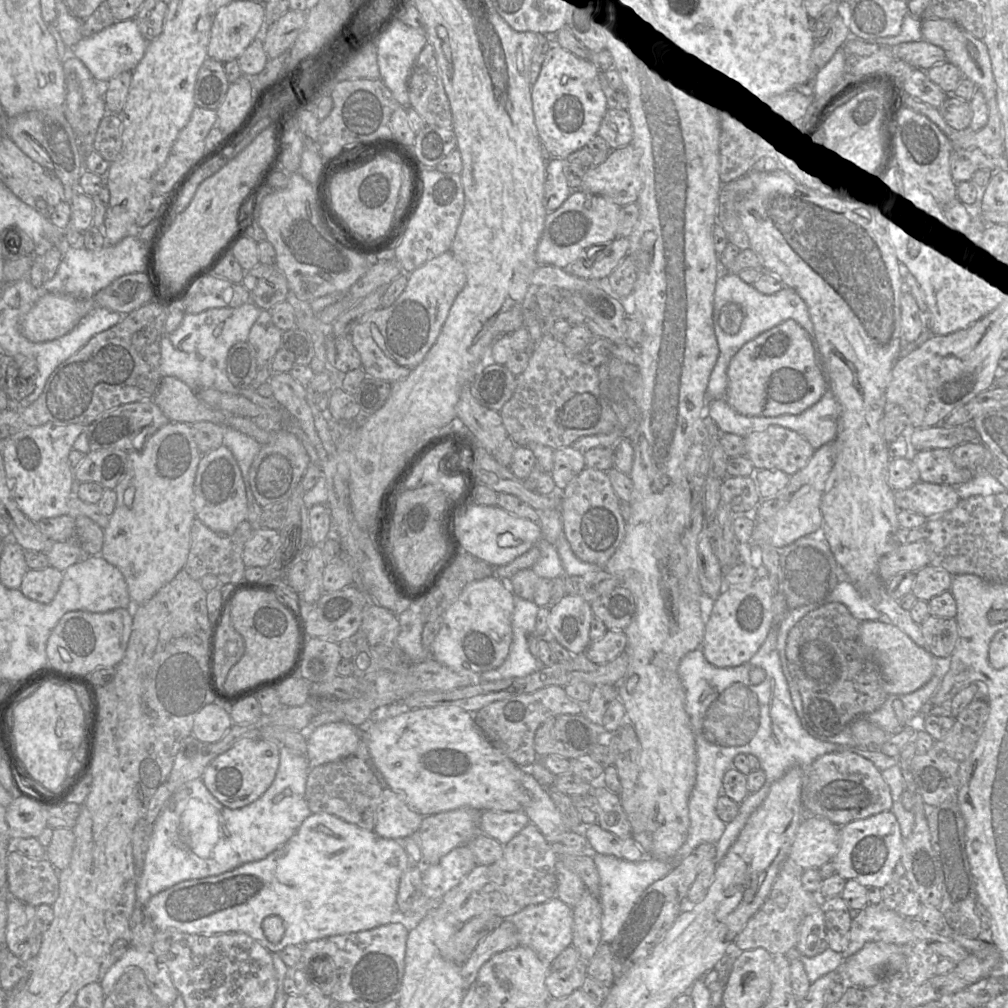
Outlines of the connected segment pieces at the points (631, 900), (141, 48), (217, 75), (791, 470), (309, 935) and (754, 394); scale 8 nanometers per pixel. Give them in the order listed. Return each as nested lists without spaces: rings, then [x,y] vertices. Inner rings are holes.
[[[591,854],[600,877],[599,901],[602,906],[601,943],[611,944],[618,936],[633,906],[644,890],[664,878],[679,862],[661,862],[651,856],[639,862],[629,862],[615,856]]]
[[[135,19],[115,21],[112,25],[73,45],[71,53],[89,70],[96,81],[109,81],[123,71],[133,71],[142,59],[148,45],[139,31]]]
[[[207,57],[197,74],[194,88],[196,106],[216,110],[223,102],[229,84],[224,64]]]
[[[771,425],[744,437],[745,457],[758,470],[781,470],[792,476],[806,466],[815,449],[797,432]]]
[[[311,813],[285,844],[265,858],[245,863],[220,875],[182,881],[152,896],[145,904],[145,909],[157,930],[174,928],[184,933],[206,936],[243,932],[259,942],[270,953],[278,953],[289,945],[304,945],[313,940],[370,930],[392,922],[397,916],[396,899],[399,881],[411,864],[412,861],[401,841],[380,837],[375,831],[365,830],[329,813]],[[269,916],[279,916],[283,920],[285,934],[279,943],[271,943],[264,934],[262,923]]]
[[[791,319],[744,344],[730,360],[727,379],[724,399],[731,408],[745,416],[800,414],[827,390],[813,339]]]

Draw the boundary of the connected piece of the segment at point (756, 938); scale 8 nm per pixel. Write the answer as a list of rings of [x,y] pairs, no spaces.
[[[786,858],[765,902],[736,937],[734,944],[737,949],[746,951],[764,948],[771,955],[785,955],[790,949],[796,949],[798,927],[803,918],[821,907],[821,899],[817,893],[808,892],[803,888],[803,872],[804,870],[793,860]]]

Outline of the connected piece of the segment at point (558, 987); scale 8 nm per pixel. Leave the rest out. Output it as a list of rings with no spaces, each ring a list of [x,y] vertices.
[[[569,946],[550,965],[545,980],[546,988],[553,999],[566,998],[582,987],[587,977],[588,962],[574,946]]]

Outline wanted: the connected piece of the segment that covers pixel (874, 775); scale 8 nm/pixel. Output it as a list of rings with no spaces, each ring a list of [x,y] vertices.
[[[832,752],[817,758],[805,771],[801,793],[804,814],[827,819],[837,827],[891,811],[890,788],[881,771],[866,758],[852,752]]]

